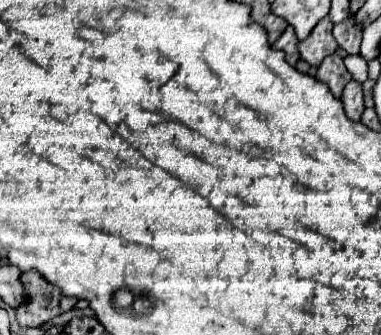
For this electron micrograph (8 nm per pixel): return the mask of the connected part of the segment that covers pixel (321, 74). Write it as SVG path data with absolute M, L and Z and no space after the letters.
M331 54L319 64L319 70L317 70L317 80L325 82L331 88L335 98L341 98L345 84L351 80L351 74L347 72L347 68L345 70L341 68L345 68L343 58L339 54Z

